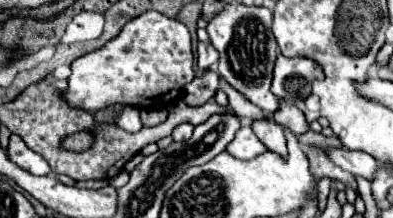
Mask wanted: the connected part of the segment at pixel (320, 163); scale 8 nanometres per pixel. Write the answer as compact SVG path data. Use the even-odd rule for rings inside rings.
M306 147L306 155L308 155L308 159L310 159L310 171L314 173L316 179L320 179L322 175L328 175L328 177L332 177L332 179L341 181L345 186L354 187L354 189L356 189L354 177L348 175L348 173L344 173L344 171L338 169L336 165L332 165L332 163L328 161L328 157L326 157L320 149L316 149L316 147Z

